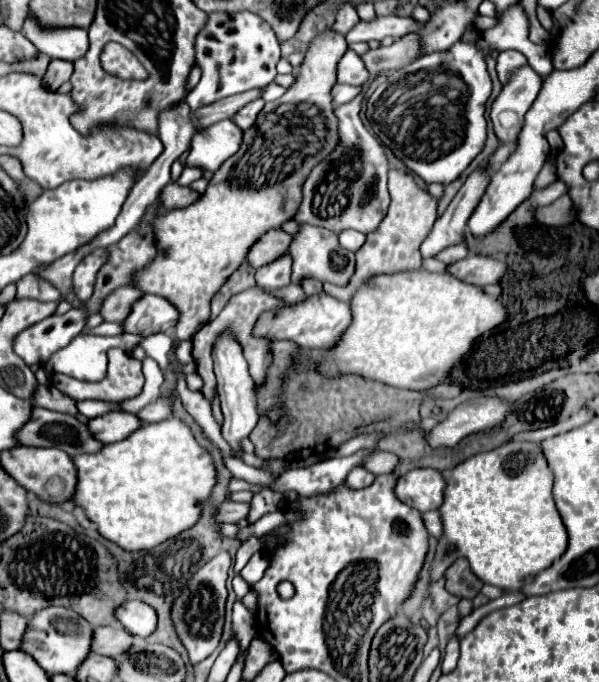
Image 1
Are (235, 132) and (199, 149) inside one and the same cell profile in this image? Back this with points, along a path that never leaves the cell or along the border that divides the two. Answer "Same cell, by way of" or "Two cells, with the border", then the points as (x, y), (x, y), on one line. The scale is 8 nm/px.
Same cell, by way of (221, 145)

